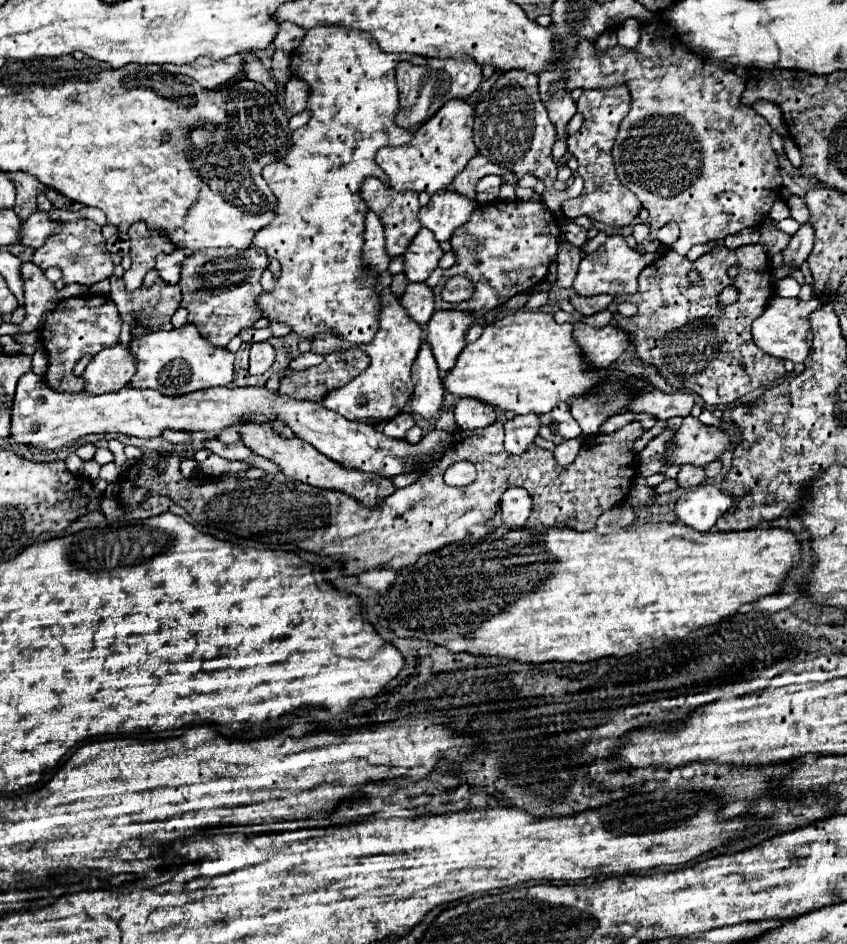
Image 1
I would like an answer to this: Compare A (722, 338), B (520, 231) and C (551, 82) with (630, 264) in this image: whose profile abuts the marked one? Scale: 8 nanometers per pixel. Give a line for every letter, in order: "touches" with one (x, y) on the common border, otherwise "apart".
A: touches (638, 281)
B: apart
C: apart

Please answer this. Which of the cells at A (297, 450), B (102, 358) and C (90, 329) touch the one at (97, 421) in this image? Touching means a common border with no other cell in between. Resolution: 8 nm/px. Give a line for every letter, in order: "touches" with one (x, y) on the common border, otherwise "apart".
A: touches (338, 462)
B: touches (104, 392)
C: touches (57, 389)

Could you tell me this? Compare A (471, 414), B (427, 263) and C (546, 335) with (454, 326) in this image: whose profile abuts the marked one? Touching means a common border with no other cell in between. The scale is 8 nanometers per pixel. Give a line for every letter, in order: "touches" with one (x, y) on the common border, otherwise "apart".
A: apart
B: apart
C: touches (457, 359)

